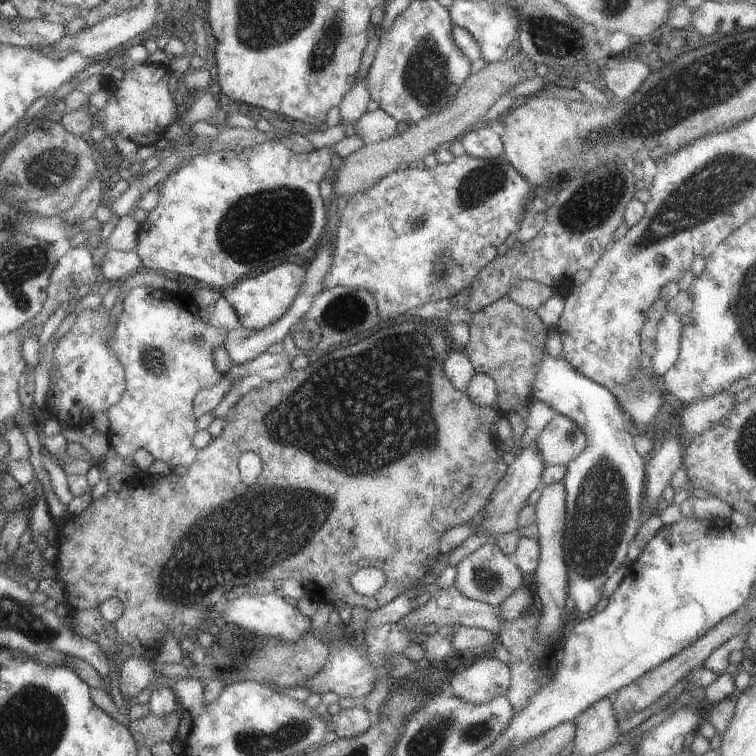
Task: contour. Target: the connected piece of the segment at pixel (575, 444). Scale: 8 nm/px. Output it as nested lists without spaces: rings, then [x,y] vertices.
[[[553,416],[543,432],[535,438],[539,458],[545,466],[569,464],[583,452],[587,446],[587,438],[579,424],[567,416]]]

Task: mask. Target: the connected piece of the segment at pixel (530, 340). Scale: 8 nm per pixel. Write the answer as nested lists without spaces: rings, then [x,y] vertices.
[[[503,296],[497,302],[477,310],[469,318],[469,340],[465,344],[465,352],[475,374],[487,374],[495,382],[497,410],[501,414],[511,414],[509,406],[527,406],[531,382],[537,372],[535,366],[545,352],[547,326],[533,310],[515,304],[509,296]]]

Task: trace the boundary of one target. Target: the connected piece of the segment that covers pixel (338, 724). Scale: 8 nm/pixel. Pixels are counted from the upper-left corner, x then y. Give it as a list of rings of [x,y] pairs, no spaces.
[[[363,706],[359,708],[343,708],[335,716],[331,716],[331,728],[337,740],[353,740],[365,734],[373,726],[373,718],[369,718]]]

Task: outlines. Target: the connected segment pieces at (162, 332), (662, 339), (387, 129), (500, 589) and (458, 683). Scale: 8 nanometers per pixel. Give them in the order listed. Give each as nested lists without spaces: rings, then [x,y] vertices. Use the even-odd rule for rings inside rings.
[[[133,288],[121,302],[121,312],[115,316],[113,334],[107,342],[109,354],[121,364],[125,376],[125,392],[121,400],[117,400],[111,408],[105,410],[107,414],[107,444],[121,460],[129,460],[137,450],[149,452],[155,462],[161,460],[169,468],[185,466],[189,468],[199,450],[193,448],[191,440],[195,436],[197,420],[193,418],[193,398],[199,390],[211,388],[219,378],[221,372],[215,368],[213,350],[223,344],[227,338],[225,328],[215,328],[203,324],[199,318],[199,306],[191,296],[183,296],[179,292],[155,292],[153,288]],[[199,336],[201,344],[195,344],[193,338]]]
[[[667,312],[659,318],[653,338],[653,356],[651,356],[651,372],[653,376],[665,376],[665,372],[675,364],[681,346],[681,318],[677,312]]]
[[[381,108],[373,112],[365,112],[357,122],[355,122],[355,136],[363,138],[365,144],[375,144],[381,140],[387,140],[395,134],[397,120],[383,112]]]
[[[487,542],[481,548],[477,548],[475,552],[471,552],[469,556],[465,556],[459,564],[457,564],[457,576],[453,586],[467,596],[469,600],[475,602],[483,602],[489,606],[499,606],[503,600],[507,600],[507,596],[511,596],[521,584],[521,570],[509,560],[509,556],[505,556],[495,542]]]
[[[489,656],[483,660],[467,662],[467,666],[453,676],[449,694],[471,704],[483,704],[493,696],[503,696],[509,690],[509,682],[509,666]]]

